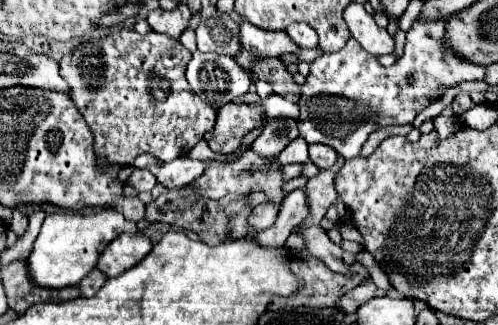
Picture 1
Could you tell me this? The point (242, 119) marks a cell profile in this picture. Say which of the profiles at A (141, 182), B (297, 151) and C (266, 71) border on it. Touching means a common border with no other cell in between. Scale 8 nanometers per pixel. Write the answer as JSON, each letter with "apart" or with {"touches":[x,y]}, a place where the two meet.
{"A":"apart","B":"apart","C":"apart"}

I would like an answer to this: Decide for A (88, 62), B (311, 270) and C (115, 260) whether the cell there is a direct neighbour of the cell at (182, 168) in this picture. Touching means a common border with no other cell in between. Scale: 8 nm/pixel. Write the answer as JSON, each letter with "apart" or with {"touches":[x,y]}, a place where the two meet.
{"A":{"touches":[157,158]},"B":"apart","C":"apart"}

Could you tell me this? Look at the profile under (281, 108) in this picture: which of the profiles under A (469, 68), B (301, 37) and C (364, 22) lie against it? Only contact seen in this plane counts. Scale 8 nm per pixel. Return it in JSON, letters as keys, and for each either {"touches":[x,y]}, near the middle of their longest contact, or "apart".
{"A":{"touches":[299,111]},"B":"apart","C":"apart"}

